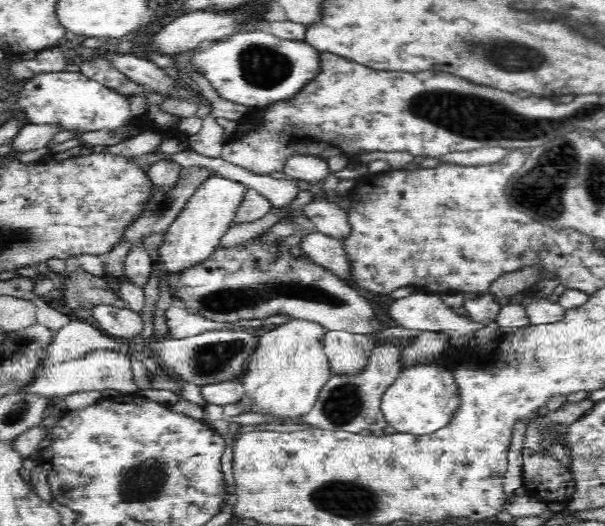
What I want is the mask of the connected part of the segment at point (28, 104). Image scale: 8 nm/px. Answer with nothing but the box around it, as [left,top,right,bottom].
[18,67,164,136]

